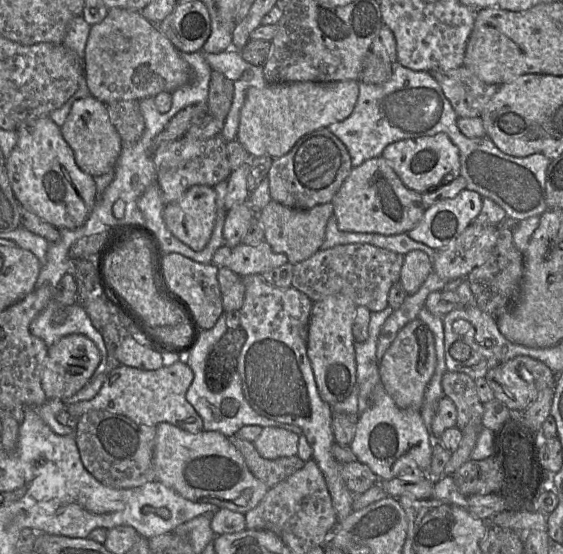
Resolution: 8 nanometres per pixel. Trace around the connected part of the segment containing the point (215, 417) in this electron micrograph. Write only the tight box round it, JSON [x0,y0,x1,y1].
[185,313,301,438]

